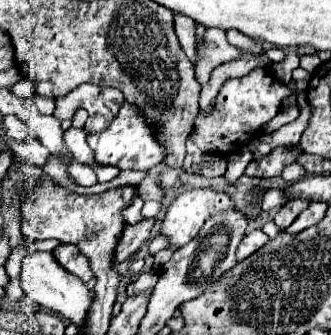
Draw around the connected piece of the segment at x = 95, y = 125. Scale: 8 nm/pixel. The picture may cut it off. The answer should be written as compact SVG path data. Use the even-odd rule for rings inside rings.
M80 85L76 91L56 99L54 117L68 119L76 109L86 109L90 113L84 131L100 131L108 119L116 117L116 111L122 107L122 93L118 89L96 87L96 85Z

